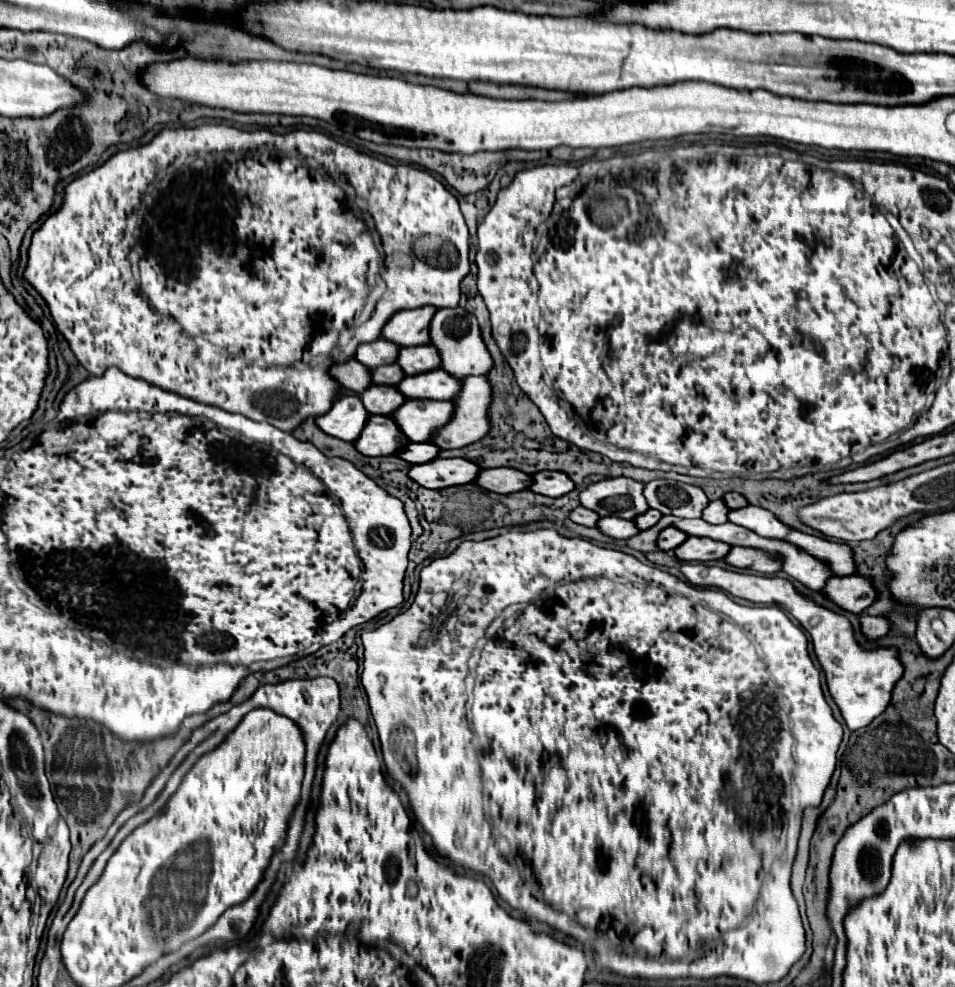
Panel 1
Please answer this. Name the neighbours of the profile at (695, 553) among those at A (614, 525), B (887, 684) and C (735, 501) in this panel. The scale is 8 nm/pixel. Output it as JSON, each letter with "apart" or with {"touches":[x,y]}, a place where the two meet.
{"A":"apart","B":{"touches":[693,561]},"C":"apart"}

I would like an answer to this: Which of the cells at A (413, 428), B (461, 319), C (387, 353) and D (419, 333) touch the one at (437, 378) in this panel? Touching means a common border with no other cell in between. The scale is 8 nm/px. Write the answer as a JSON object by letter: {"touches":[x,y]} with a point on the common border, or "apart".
{"A":{"touches":[428,399]},"B":{"touches":[450,373]},"C":"apart","D":"apart"}

